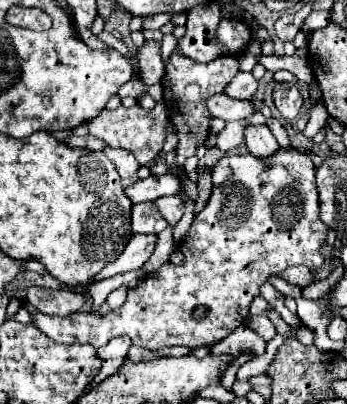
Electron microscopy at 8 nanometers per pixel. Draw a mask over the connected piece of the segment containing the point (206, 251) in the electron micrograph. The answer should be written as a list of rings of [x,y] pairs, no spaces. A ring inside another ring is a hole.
[[[279,149],[275,159],[255,159],[253,155],[231,155],[223,157],[213,167],[213,193],[207,207],[195,215],[193,225],[179,245],[185,255],[185,265],[163,265],[161,269],[149,273],[135,289],[129,289],[123,307],[109,311],[101,317],[93,313],[75,313],[69,317],[51,317],[35,311],[25,303],[25,307],[35,315],[35,325],[57,343],[89,343],[93,347],[105,345],[115,335],[129,335],[135,345],[143,345],[151,351],[171,345],[187,345],[191,349],[211,345],[227,337],[235,327],[239,327],[249,317],[249,305],[255,295],[259,295],[259,285],[269,277],[277,275],[289,265],[305,265],[315,269],[323,263],[319,243],[325,241],[325,223],[319,219],[317,187],[315,187],[315,165],[313,161],[291,149]],[[197,305],[207,307],[207,317],[195,321],[191,311]]]

